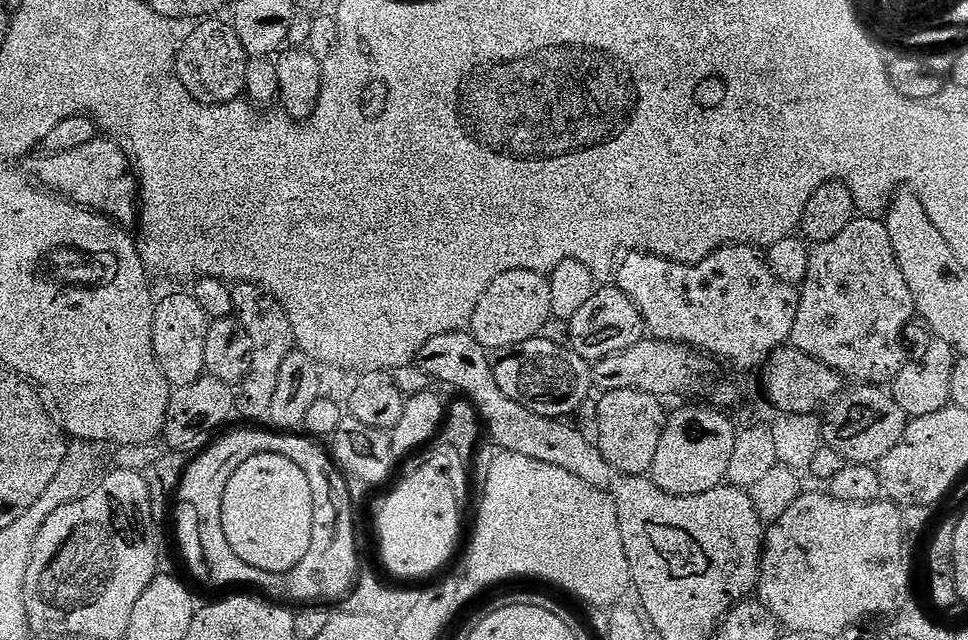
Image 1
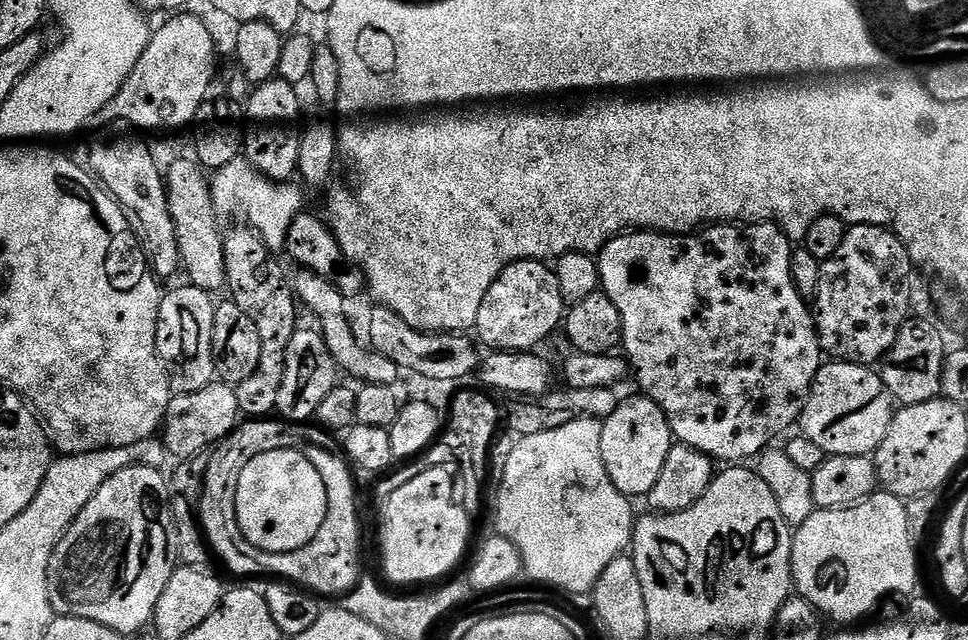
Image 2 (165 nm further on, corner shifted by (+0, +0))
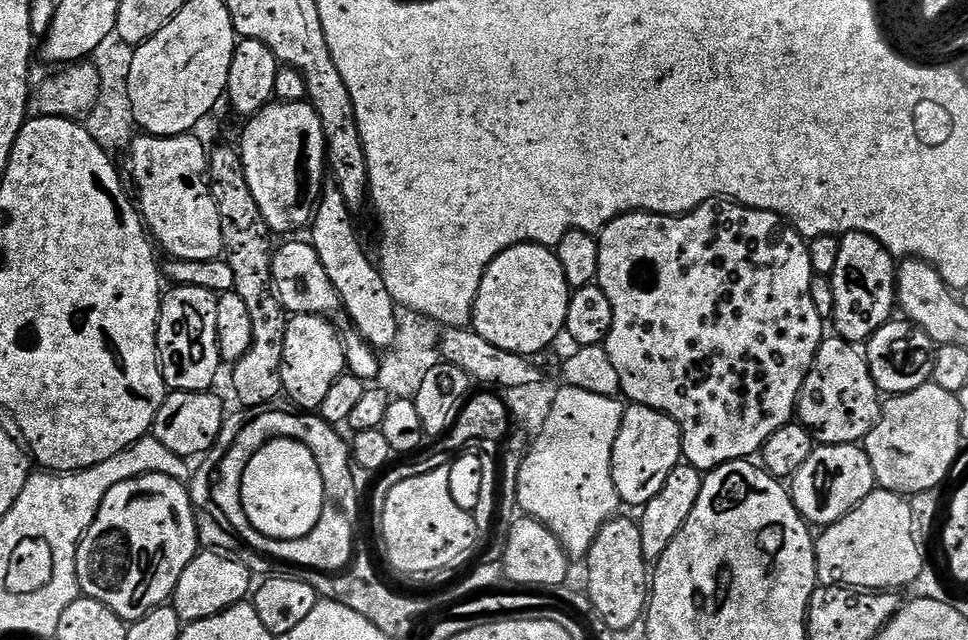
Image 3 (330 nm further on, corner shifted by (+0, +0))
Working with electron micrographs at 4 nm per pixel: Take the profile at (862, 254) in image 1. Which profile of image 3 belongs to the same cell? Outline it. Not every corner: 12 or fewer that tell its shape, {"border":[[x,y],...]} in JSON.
{"border":[[840,237],[830,320],[863,345],[898,308],[892,253]]}

